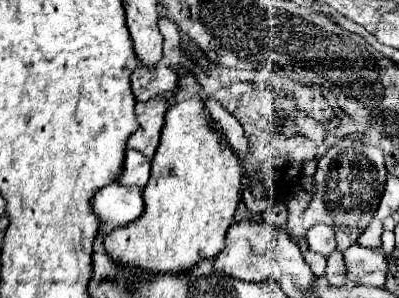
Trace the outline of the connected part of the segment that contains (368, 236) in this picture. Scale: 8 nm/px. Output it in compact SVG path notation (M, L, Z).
M373 220L365 232L359 236L359 244L365 248L379 248L381 246L381 234L383 234L383 224L379 220Z

